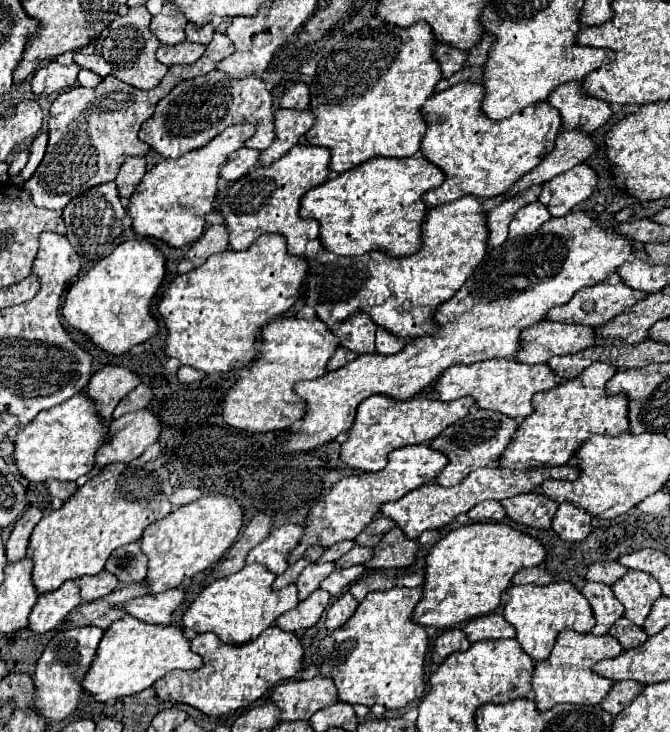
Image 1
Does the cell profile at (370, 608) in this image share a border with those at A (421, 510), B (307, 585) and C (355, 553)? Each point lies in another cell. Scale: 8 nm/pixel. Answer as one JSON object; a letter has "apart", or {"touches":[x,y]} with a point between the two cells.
{"A":"apart","B":"apart","C":"apart"}

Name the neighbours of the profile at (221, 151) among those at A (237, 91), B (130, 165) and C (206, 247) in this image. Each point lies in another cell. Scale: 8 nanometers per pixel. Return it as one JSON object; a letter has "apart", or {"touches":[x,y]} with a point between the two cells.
{"A":{"touches":[216,136]},"B":{"touches":[137,184]},"C":{"touches":[199,237]}}

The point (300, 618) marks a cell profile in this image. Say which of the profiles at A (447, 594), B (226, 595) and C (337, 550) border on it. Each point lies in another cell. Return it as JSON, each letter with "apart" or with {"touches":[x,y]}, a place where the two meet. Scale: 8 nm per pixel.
{"A":"apart","B":{"touches":[285,612]},"C":"apart"}

